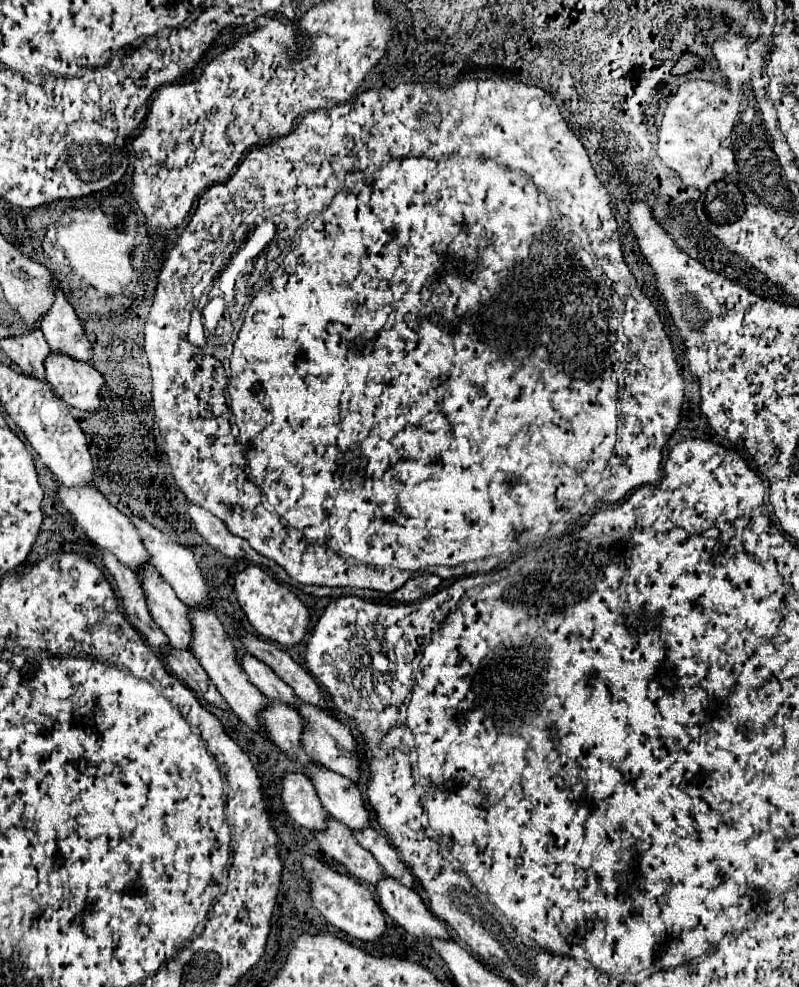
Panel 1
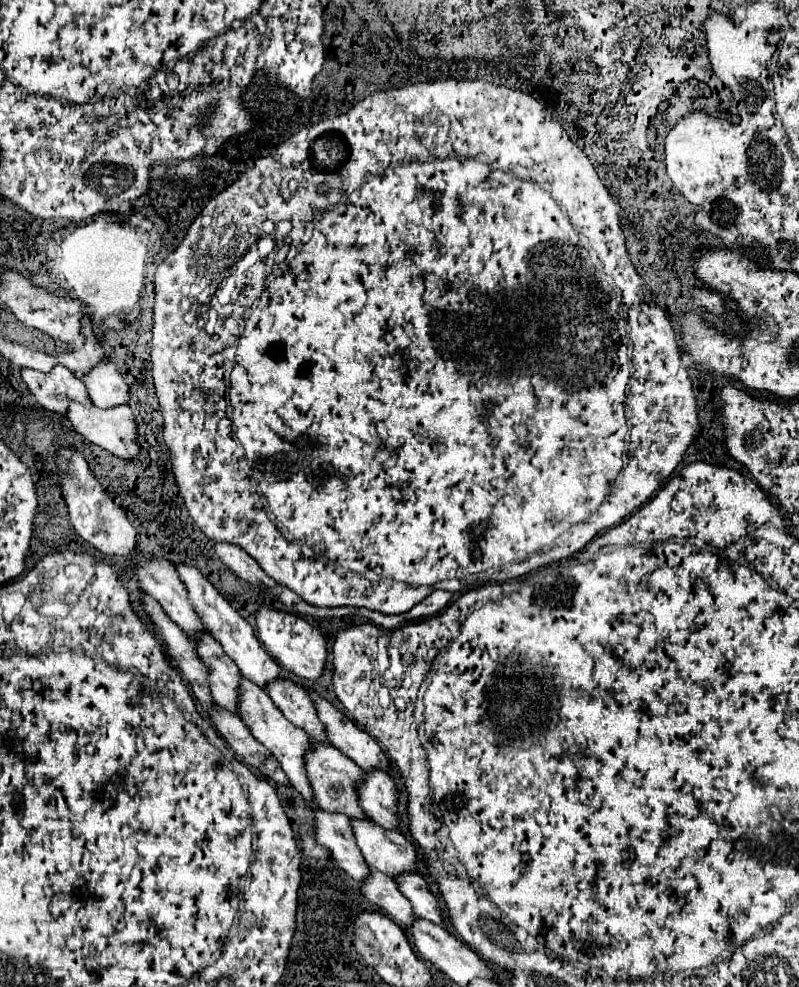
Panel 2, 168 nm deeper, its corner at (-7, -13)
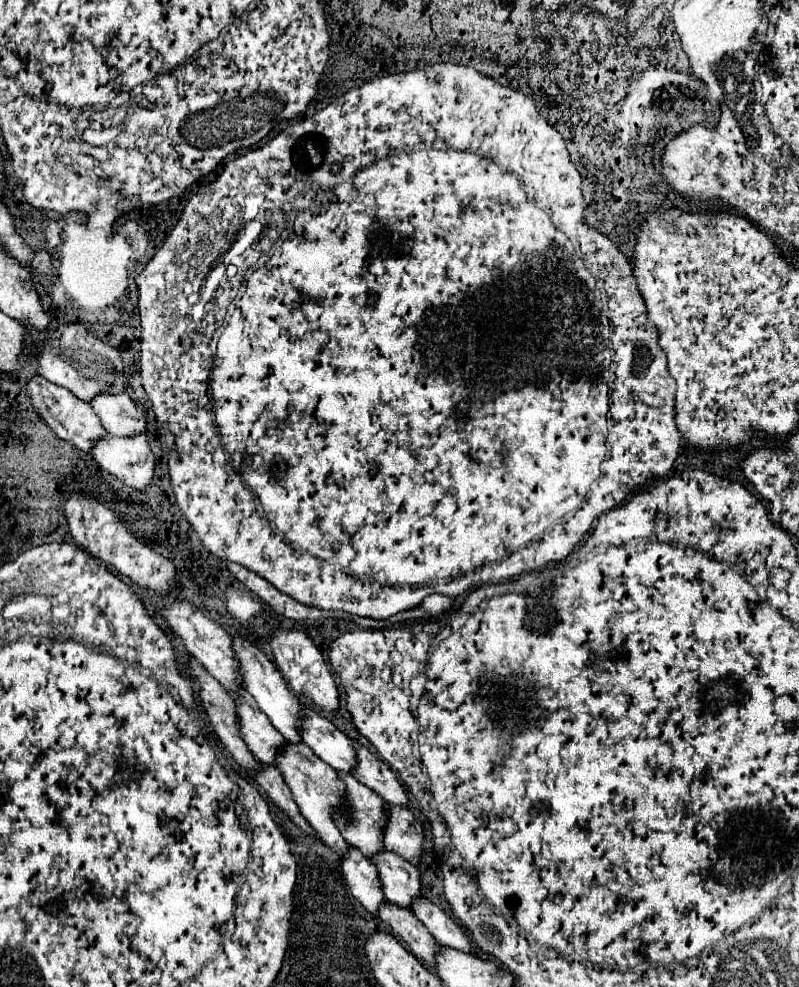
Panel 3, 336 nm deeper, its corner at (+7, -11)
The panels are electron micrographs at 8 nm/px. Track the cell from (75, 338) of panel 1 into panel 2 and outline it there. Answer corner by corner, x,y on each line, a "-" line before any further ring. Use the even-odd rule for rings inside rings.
101,362
97,370
91,370
89,374
79,374
79,380
85,382
91,400
97,408
113,408
121,404
129,404
129,386
117,372
117,368
111,362

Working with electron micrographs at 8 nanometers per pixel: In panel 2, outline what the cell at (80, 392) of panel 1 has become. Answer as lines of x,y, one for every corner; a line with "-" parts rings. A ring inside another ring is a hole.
71,406
67,412
67,420
73,424
73,428
91,444
97,444
99,448
111,452
117,458
123,460
137,460
141,454
141,440
137,432
137,422
129,406
115,406
111,410
99,410
97,406

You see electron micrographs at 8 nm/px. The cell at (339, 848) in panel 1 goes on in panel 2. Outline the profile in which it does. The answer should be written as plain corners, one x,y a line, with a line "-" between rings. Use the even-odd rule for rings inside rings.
371,870
367,882
361,888
363,896
379,906
391,920
395,920
401,928
409,928
415,920
415,912
411,902
399,892
393,878
379,874
379,870

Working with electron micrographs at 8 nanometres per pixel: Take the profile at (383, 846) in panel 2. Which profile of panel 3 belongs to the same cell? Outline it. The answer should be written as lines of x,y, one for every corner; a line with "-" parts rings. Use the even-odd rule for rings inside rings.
381,850
377,852
375,856
371,856
377,872
379,872
379,880
381,880
381,888
383,888
383,894
387,900
399,904
399,906
405,906
409,908
411,906
411,900
413,896
421,896
421,882
419,882
419,872
413,864
401,860
401,856
395,856
395,852
387,852
387,850

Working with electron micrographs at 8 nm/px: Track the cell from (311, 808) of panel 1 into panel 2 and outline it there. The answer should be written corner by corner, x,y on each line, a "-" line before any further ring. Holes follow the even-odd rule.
315,810
317,842
325,846
335,862
357,882
363,882
369,876
369,866
355,842
351,820
343,814
331,814
325,810

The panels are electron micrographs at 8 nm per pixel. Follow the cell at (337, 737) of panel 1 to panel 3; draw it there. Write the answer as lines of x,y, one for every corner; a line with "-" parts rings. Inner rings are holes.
389,804
385,808
385,848
403,856
411,864
419,862
423,828
411,810

